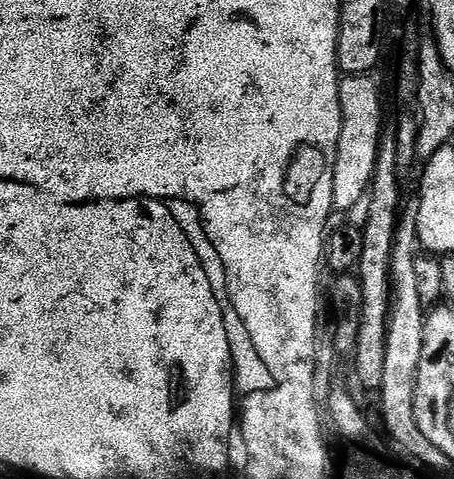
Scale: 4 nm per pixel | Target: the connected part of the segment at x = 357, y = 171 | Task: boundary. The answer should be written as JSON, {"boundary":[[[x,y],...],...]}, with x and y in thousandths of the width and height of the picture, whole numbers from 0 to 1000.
{"boundary":[[[822,154],[764,157],[744,175],[747,232],[753,238],[744,317],[736,338],[731,420],[736,441],[771,438],[808,413],[815,382],[824,376],[824,347],[833,342],[833,309],[841,273],[841,203]]]}

